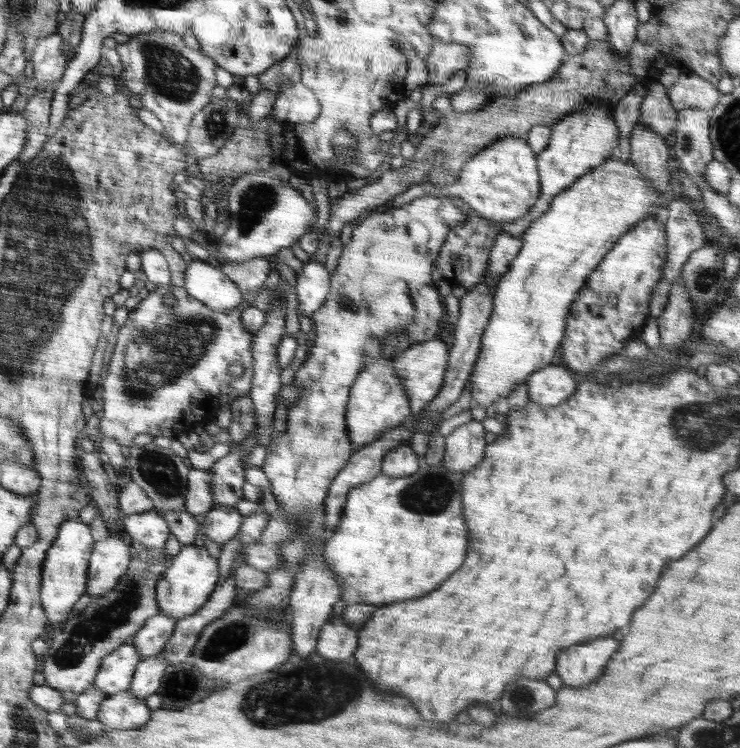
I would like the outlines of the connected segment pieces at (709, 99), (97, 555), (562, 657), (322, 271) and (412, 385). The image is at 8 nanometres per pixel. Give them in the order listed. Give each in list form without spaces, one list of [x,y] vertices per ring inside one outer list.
[[[683,72],[668,90],[675,110],[698,108],[708,116],[718,104],[719,96],[718,90],[708,80],[692,72]]]
[[[124,532],[109,533],[106,539],[95,542],[88,564],[85,593],[95,598],[115,588],[134,553],[135,549]]]
[[[610,636],[598,638],[588,644],[564,648],[558,654],[556,672],[560,674],[564,684],[582,686],[594,682],[602,674],[606,662],[616,650],[618,650],[618,642]]]
[[[312,260],[306,262],[302,272],[296,275],[296,294],[298,297],[297,314],[311,318],[318,310],[330,290],[331,276],[323,262]]]
[[[438,335],[426,342],[416,343],[408,347],[392,360],[394,369],[396,369],[396,377],[402,379],[402,385],[405,386],[407,391],[412,415],[417,415],[420,411],[424,411],[442,390],[444,376],[446,376],[446,370],[448,370],[450,345],[451,342],[448,336]]]

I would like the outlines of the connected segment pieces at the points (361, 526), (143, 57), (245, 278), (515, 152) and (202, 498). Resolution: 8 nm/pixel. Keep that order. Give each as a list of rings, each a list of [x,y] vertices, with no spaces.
[[[442,462],[432,465],[420,463],[420,468],[414,474],[405,477],[392,477],[380,472],[370,482],[350,490],[346,502],[344,502],[342,518],[340,518],[336,530],[330,536],[327,536],[328,538],[326,537],[324,546],[324,557],[330,565],[330,569],[334,571],[334,579],[338,581],[339,587],[343,591],[340,601],[344,601],[348,605],[374,604],[382,607],[402,600],[410,600],[410,598],[418,599],[420,596],[428,595],[434,588],[440,587],[450,574],[454,574],[462,566],[462,562],[466,558],[466,552],[468,552],[468,526],[466,526],[464,517],[462,517],[463,475],[463,473],[446,469]]]
[[[152,31],[131,35],[126,43],[118,43],[116,51],[120,55],[120,64],[124,72],[117,77],[119,83],[123,82],[126,87],[140,98],[143,108],[152,111],[164,128],[165,137],[168,137],[174,144],[182,147],[187,144],[189,127],[197,112],[202,111],[214,98],[212,90],[217,85],[215,80],[216,68],[219,66],[214,59],[206,56],[201,49],[196,50],[184,43],[183,35],[174,31]]]
[[[252,258],[243,262],[221,262],[220,269],[238,285],[240,292],[256,291],[273,274],[273,268],[266,258]]]
[[[508,136],[495,141],[462,167],[457,182],[438,188],[438,196],[459,197],[489,222],[506,224],[523,218],[540,197],[537,156],[524,139]]]
[[[189,469],[189,489],[184,498],[184,511],[191,515],[207,513],[212,508],[212,471]]]

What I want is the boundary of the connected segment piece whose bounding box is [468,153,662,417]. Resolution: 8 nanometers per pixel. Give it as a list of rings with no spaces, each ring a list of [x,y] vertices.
[[[613,153],[597,168],[580,176],[567,190],[554,197],[548,211],[529,223],[522,235],[521,250],[496,286],[491,320],[484,328],[480,352],[468,378],[472,385],[472,398],[477,408],[485,409],[486,417],[494,414],[490,408],[492,400],[507,398],[516,383],[526,382],[532,373],[557,361],[556,354],[564,338],[572,302],[580,294],[588,276],[616,245],[618,238],[656,210],[662,194],[662,191],[658,191],[659,188],[655,188],[651,180],[639,172],[638,165],[632,159],[622,162],[619,154]]]

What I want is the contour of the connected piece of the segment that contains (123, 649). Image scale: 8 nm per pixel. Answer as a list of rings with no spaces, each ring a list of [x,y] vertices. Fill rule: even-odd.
[[[132,643],[118,647],[104,658],[96,678],[92,680],[92,685],[104,691],[106,696],[128,689],[141,662],[141,655]]]

